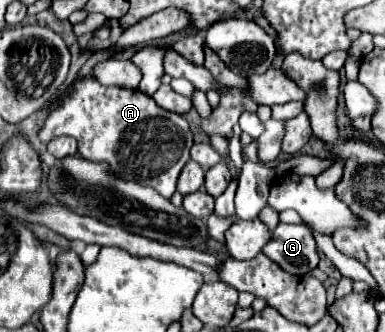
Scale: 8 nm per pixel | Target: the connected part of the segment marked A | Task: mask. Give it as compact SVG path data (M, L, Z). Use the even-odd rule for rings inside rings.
M78 78L70 86L70 96L50 110L38 136L42 144L58 136L74 136L82 158L106 162L116 178L148 184L164 198L176 192L176 180L192 148L192 132L184 116L160 108L140 90L102 86L94 78Z

